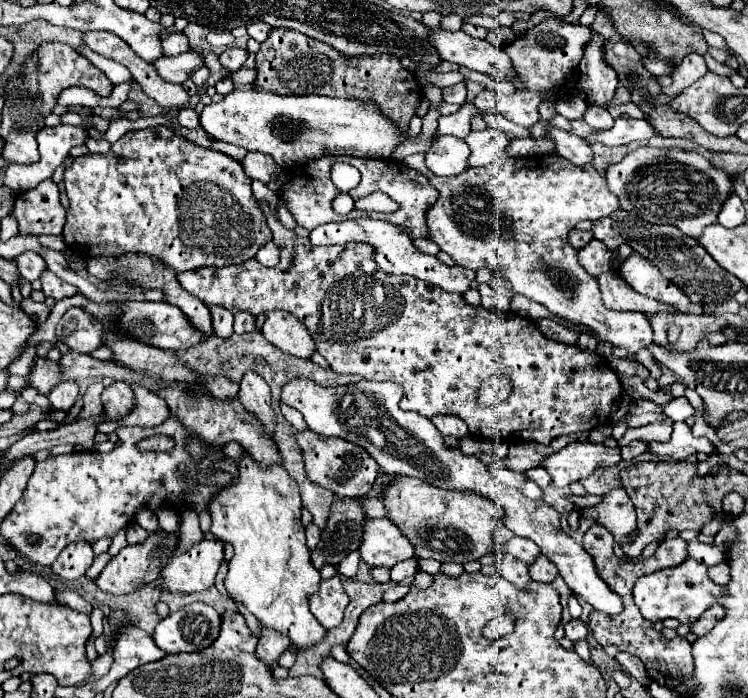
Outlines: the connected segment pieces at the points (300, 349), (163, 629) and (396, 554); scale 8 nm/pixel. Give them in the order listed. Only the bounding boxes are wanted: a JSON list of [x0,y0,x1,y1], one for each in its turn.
[[262,310,314,358],[154,602,220,654],[360,518,416,568]]

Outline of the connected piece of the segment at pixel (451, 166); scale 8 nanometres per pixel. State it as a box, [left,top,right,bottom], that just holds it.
[426,136,468,176]

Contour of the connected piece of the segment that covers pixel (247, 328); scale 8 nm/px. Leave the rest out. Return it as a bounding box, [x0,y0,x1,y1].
[234,310,256,334]

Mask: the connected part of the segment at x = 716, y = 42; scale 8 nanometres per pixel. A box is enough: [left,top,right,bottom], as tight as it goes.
[703,30,730,53]

